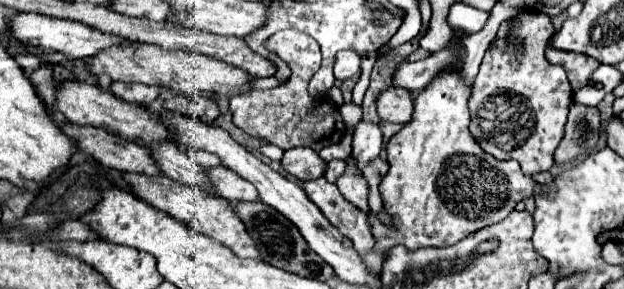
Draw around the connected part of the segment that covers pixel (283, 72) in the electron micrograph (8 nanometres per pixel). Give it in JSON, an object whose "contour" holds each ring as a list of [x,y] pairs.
{"contour":[[[269,52],[269,54],[267,54],[267,58],[269,58],[269,60],[271,60],[275,66],[277,66],[277,74],[275,74],[277,78],[281,78],[281,80],[287,80],[287,78],[291,76],[291,70],[289,70],[289,66],[287,66],[287,64],[285,64],[285,62],[283,62],[279,56],[273,56],[273,52]]]}

